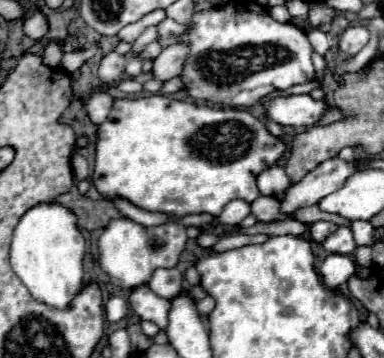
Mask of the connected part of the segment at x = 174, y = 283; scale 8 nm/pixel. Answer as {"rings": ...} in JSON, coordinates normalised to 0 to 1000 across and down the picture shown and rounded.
{"rings":[[[419,749],[398,760],[388,804],[419,832],[451,832],[477,810],[477,765],[461,749]]]}

